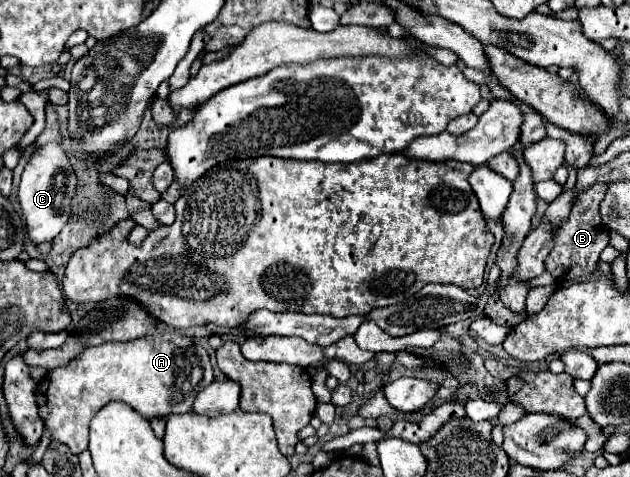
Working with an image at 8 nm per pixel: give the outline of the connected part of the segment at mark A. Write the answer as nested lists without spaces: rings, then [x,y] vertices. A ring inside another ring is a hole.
[[[183,334],[169,336],[145,336],[129,342],[109,342],[97,348],[85,348],[81,356],[75,356],[67,366],[51,370],[37,386],[37,406],[45,430],[51,434],[51,442],[69,446],[73,454],[81,454],[89,444],[89,422],[105,404],[117,400],[129,404],[145,420],[167,418],[171,414],[185,414],[191,410],[195,396],[213,382],[213,368],[205,348],[195,344],[193,338]]]

